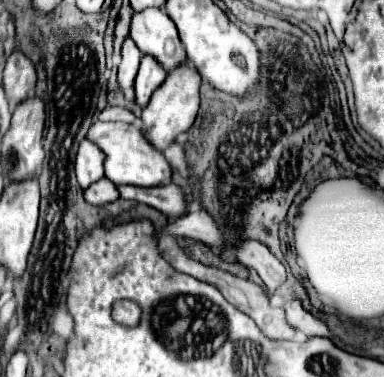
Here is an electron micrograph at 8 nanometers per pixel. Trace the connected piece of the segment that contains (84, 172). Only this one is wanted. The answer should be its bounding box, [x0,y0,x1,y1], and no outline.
[76,139,104,189]

